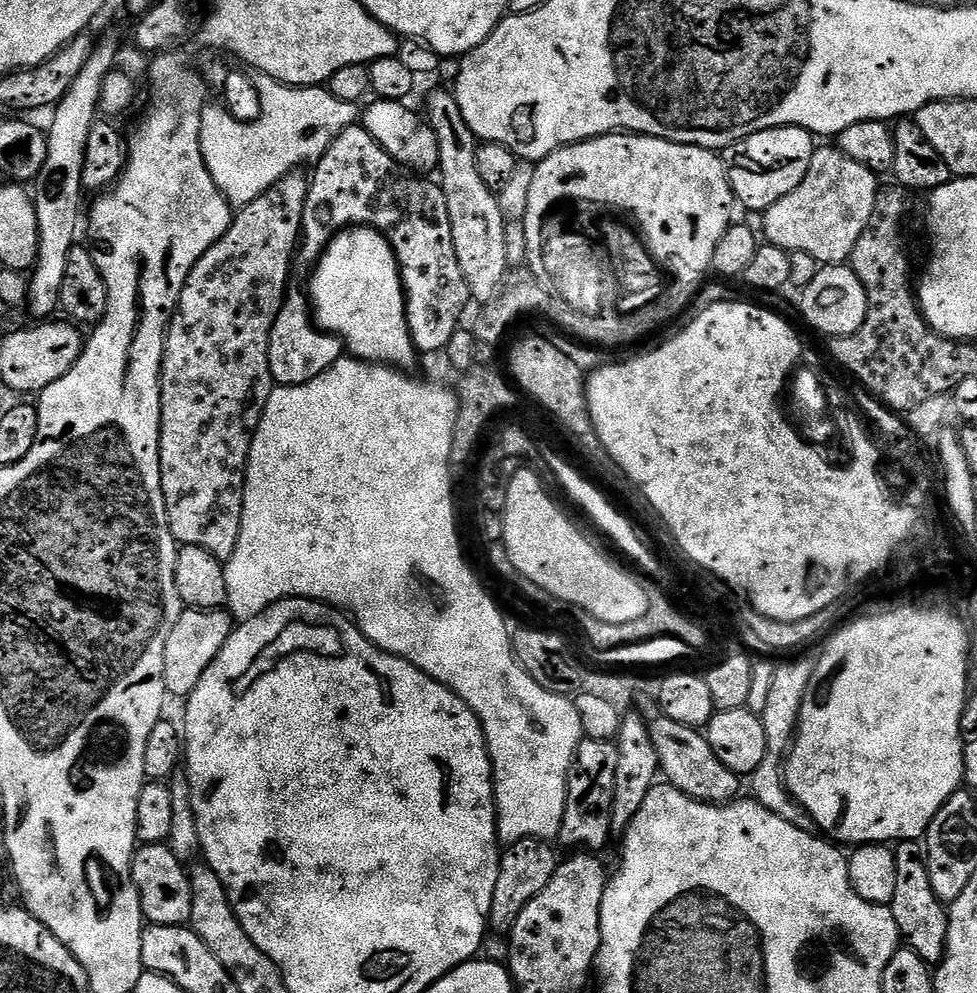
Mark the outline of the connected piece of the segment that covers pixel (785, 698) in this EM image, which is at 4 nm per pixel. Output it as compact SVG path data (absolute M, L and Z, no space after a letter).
M810 659L809 661L796 660L793 664L779 665L776 668L774 682L770 682L770 696L766 698L766 706L762 713L766 738L768 739L768 756L762 762L762 766L758 766L758 770L754 770L750 777L753 792L751 792L751 795L756 803L762 805L766 810L778 814L786 822L790 822L799 828L808 828L810 821L808 813L798 807L796 801L788 795L782 783L781 753L785 751L786 745L789 743L794 731L796 715L800 712L802 698L806 692L806 686L812 677L813 667L813 661Z

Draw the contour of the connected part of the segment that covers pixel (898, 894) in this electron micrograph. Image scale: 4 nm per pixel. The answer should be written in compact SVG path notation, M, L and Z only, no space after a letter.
M900 842L894 848L898 866L898 886L891 902L894 922L900 931L901 941L921 956L929 966L939 961L944 951L944 939L948 933L948 913L930 886L930 876L922 848L916 842Z

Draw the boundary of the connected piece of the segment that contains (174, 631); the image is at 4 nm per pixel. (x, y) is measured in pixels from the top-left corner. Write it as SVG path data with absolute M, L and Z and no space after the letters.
M184 610L178 622L170 630L166 638L166 654L164 655L164 691L169 697L187 698L202 682L202 674L206 674L206 666L218 658L222 646L230 638L234 620L224 610Z

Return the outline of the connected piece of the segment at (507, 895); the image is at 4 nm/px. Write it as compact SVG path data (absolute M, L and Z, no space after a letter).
M544 838L519 840L501 851L498 882L494 882L494 898L488 915L488 923L493 929L497 928L503 934L511 933L514 922L518 922L518 914L526 910L526 902L538 898L538 894L546 890L550 878L554 878L558 855L548 844L551 843Z

